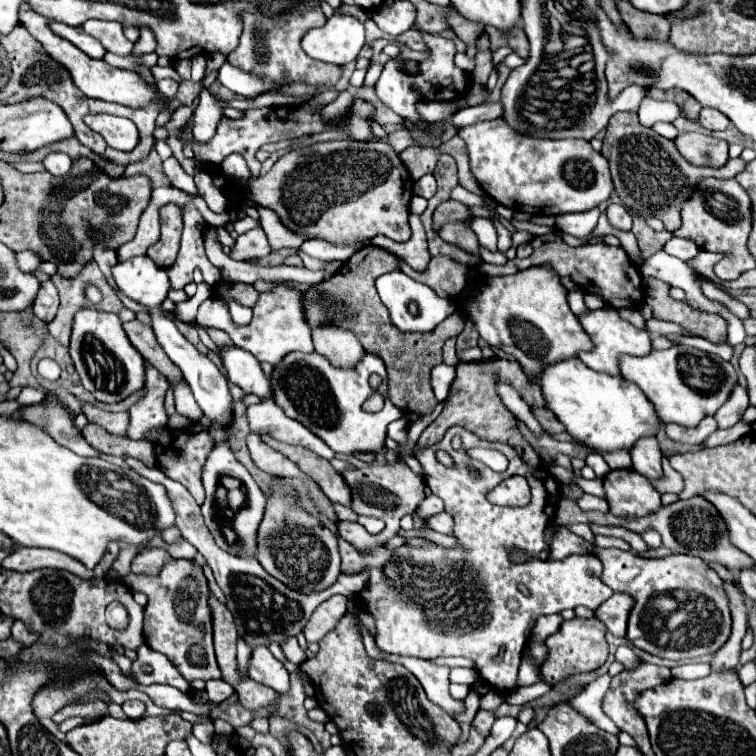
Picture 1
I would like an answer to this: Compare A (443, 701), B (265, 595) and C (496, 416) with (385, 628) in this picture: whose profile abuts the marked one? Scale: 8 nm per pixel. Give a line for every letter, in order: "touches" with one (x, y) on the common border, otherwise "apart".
A: touches (397, 654)
B: touches (358, 573)
C: touches (515, 451)

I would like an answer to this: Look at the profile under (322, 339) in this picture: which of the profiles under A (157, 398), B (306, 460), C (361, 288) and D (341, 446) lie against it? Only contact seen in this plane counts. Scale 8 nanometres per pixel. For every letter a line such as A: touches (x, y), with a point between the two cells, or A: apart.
A: apart
B: apart
C: touches (346, 330)
D: touches (337, 366)

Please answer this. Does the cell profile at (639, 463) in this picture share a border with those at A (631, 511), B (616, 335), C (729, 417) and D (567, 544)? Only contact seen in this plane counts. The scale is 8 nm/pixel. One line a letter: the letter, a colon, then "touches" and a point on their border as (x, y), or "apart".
A: touches (641, 474)
B: apart
C: apart
D: apart

